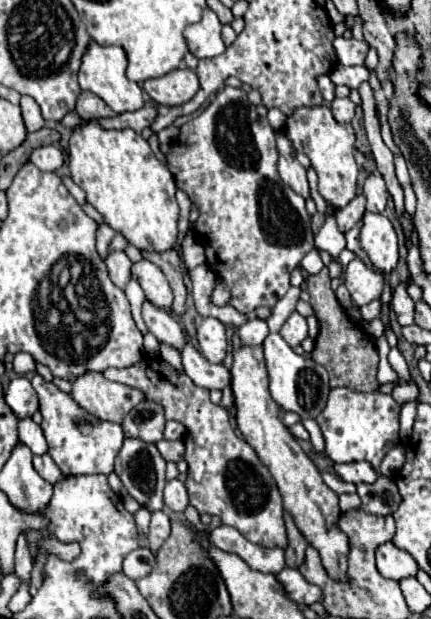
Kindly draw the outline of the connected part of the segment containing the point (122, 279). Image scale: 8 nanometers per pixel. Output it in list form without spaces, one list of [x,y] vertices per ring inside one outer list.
[[[110,252],[106,258],[106,266],[108,266],[108,274],[110,280],[118,286],[118,288],[126,288],[126,284],[130,282],[130,268],[132,262],[124,252]]]

